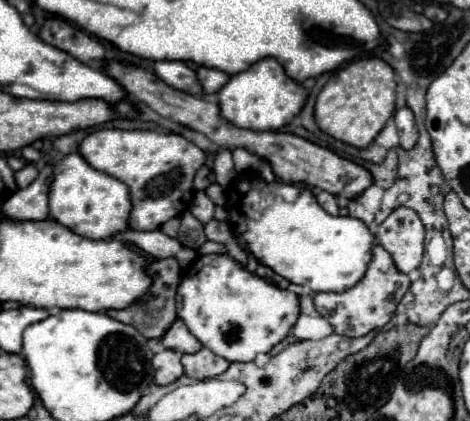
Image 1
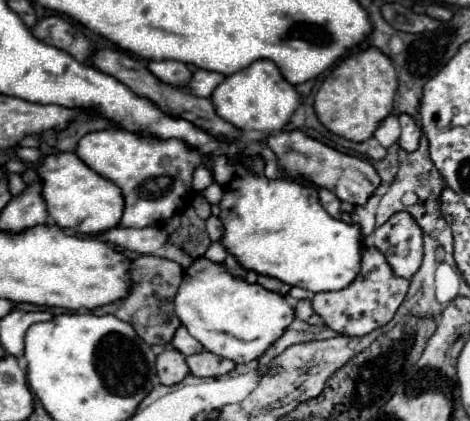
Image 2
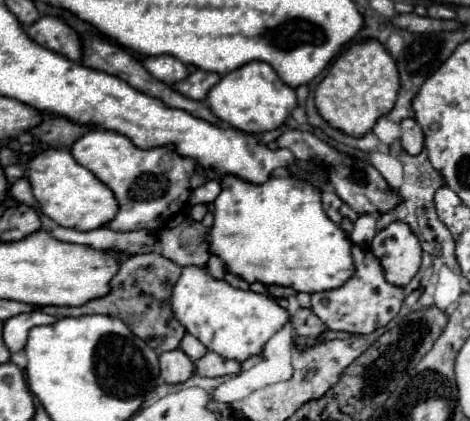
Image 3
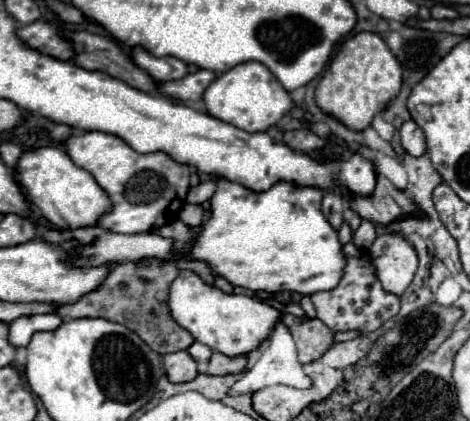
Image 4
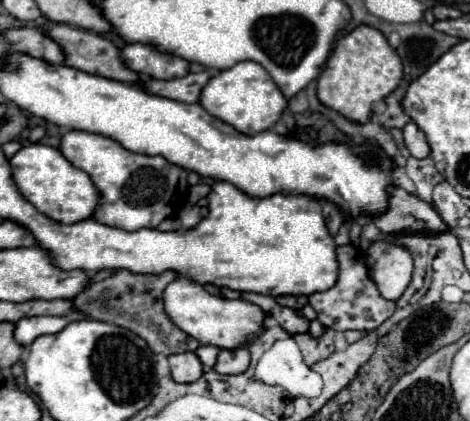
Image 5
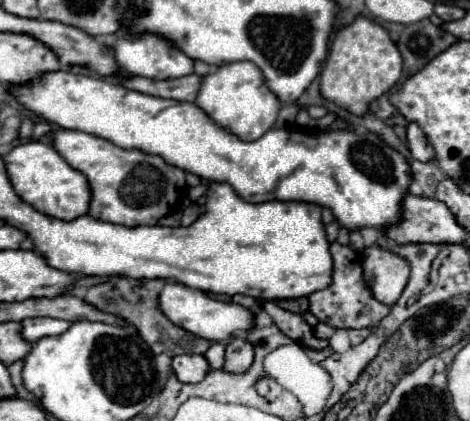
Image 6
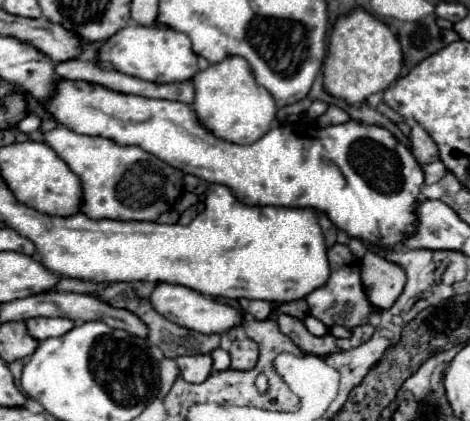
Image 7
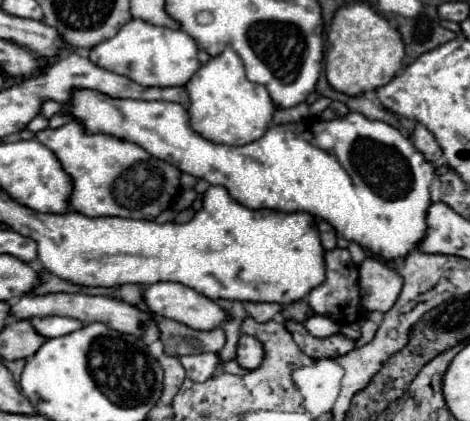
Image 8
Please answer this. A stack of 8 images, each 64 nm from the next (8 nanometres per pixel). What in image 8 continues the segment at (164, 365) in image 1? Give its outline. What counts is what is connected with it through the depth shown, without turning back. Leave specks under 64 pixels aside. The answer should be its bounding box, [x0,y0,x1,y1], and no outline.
[180,354,218,382]

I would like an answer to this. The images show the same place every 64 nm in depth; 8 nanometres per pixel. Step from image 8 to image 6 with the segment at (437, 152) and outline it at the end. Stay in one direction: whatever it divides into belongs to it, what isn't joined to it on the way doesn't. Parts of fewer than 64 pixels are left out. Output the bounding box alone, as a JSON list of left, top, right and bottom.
[406,122,434,162]

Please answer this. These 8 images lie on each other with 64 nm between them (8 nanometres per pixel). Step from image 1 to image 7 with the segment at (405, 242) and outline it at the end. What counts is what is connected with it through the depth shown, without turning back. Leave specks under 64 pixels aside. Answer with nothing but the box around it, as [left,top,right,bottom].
[362,252,406,310]

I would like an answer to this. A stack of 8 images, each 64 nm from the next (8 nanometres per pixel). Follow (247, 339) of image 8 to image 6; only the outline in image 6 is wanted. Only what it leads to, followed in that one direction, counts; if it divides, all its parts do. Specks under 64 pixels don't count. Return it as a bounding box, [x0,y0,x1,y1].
[222,338,254,374]

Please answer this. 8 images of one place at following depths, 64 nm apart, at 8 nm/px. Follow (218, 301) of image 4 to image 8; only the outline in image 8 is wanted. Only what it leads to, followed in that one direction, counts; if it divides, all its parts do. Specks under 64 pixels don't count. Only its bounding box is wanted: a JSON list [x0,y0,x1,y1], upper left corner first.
[144,282,230,330]

